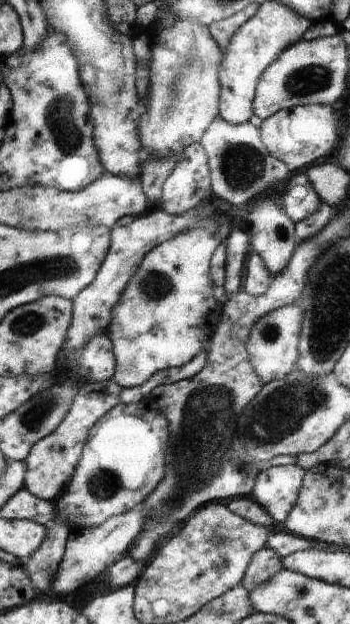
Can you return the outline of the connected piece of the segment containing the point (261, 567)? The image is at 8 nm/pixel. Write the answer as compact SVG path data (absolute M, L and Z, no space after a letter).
M269 547L261 549L252 558L241 585L252 592L254 589L262 588L277 572L285 569L283 559Z

